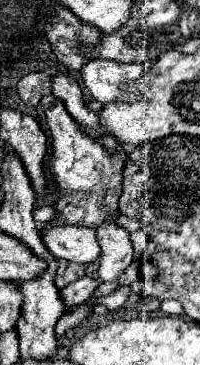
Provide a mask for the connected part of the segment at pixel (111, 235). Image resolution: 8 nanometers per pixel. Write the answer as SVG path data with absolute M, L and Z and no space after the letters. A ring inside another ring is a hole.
M104 222L96 232L102 246L98 276L104 282L112 282L132 262L130 234L124 228L118 228L114 222Z

